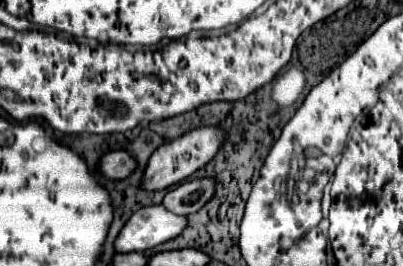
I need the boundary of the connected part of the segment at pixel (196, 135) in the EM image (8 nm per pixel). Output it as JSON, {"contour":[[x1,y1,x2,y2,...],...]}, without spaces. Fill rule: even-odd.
{"contour":[[199,126,195,130,189,130,183,136,179,136,177,140,167,142,167,144,163,144,161,148,157,148,153,152,151,162,147,164,147,170,145,170,141,186,145,190,165,190,165,188,171,188,175,184,179,184,181,180,193,176,205,164,209,164,219,150,221,150,221,136,217,136,217,128]]}

